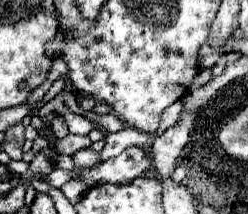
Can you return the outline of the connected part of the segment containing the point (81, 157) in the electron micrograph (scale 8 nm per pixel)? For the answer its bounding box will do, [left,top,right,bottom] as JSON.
[73,148,99,168]

